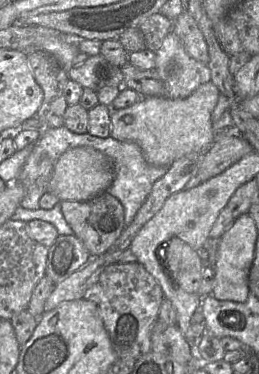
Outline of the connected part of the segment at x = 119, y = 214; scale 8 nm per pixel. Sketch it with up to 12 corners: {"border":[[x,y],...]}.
{"border":[[106,191],[60,201],[91,257],[108,252],[125,227],[124,208]]}

